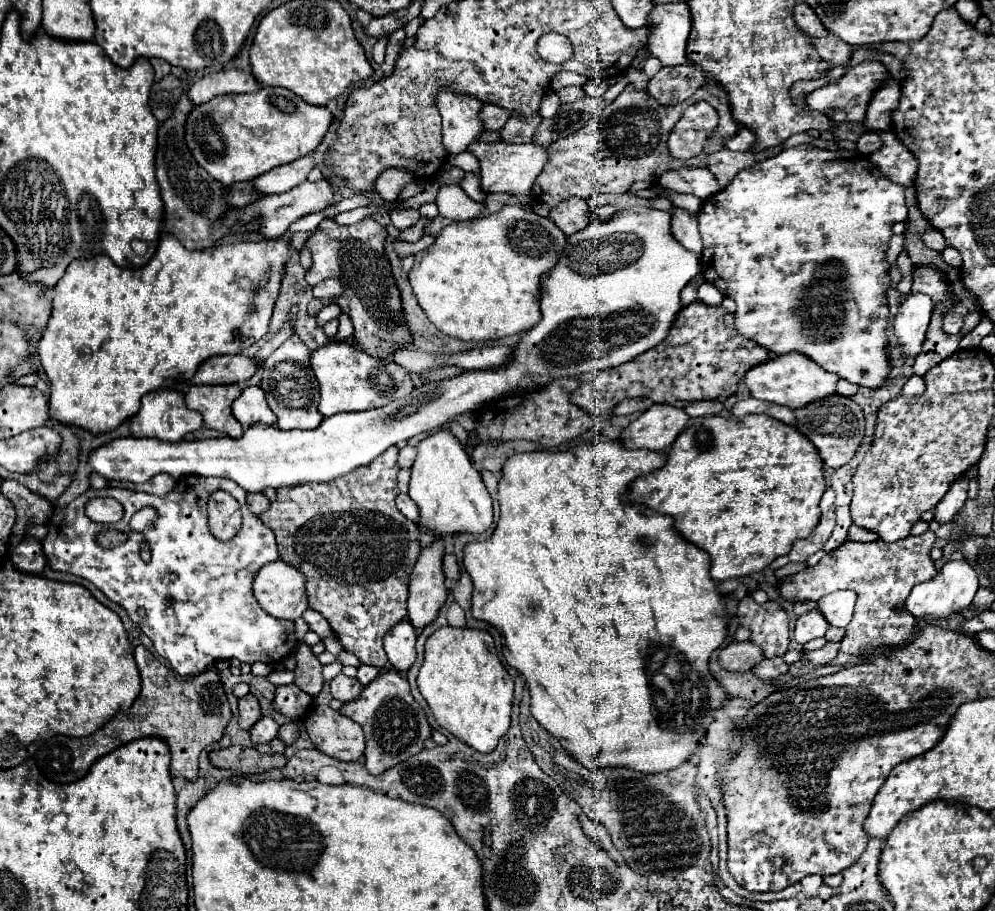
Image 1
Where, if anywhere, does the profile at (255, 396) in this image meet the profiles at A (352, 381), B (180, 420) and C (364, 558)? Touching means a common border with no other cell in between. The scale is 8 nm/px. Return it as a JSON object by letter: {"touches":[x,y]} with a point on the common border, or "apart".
{"A":"apart","B":"apart","C":"apart"}

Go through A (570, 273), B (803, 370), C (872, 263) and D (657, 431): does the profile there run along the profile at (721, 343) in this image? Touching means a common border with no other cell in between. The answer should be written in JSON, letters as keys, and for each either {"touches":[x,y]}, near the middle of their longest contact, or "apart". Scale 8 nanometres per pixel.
{"A":{"touches":[657,343]},"B":{"touches":[756,364]},"C":{"touches":[747,337]},"D":{"touches":[669,403]}}

